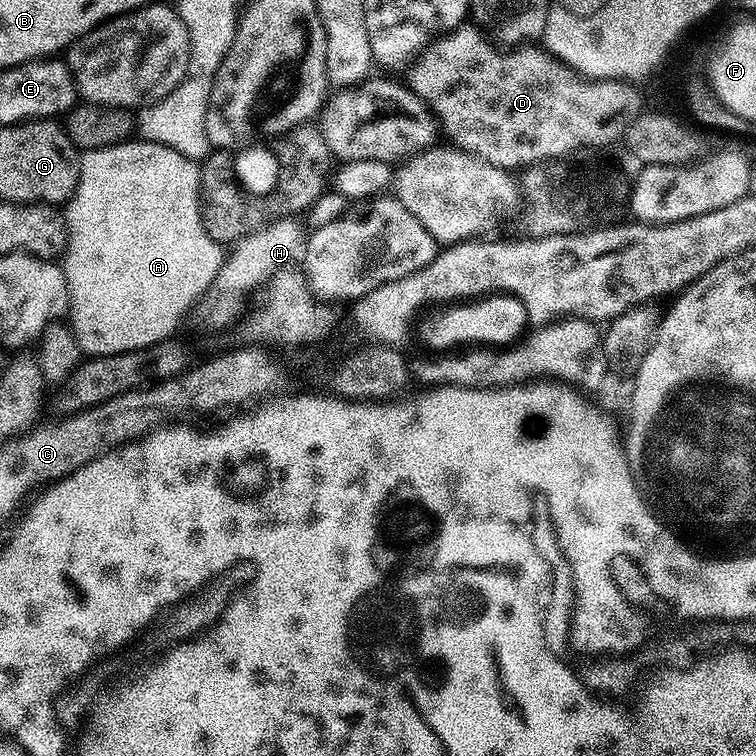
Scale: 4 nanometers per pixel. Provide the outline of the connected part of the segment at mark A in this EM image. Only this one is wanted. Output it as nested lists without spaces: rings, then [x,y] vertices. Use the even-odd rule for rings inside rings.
[[[129,138],[123,144],[84,152],[80,156],[80,177],[72,196],[66,201],[62,215],[64,226],[68,230],[68,244],[62,253],[66,308],[68,304],[68,312],[72,315],[70,329],[76,343],[79,344],[81,353],[89,357],[118,356],[123,352],[149,348],[151,344],[159,344],[160,341],[169,339],[173,335],[172,331],[182,324],[192,305],[208,289],[226,255],[225,249],[206,234],[206,226],[200,217],[200,170],[197,161],[178,154],[178,150],[170,150],[170,146],[162,146],[149,140]]]

